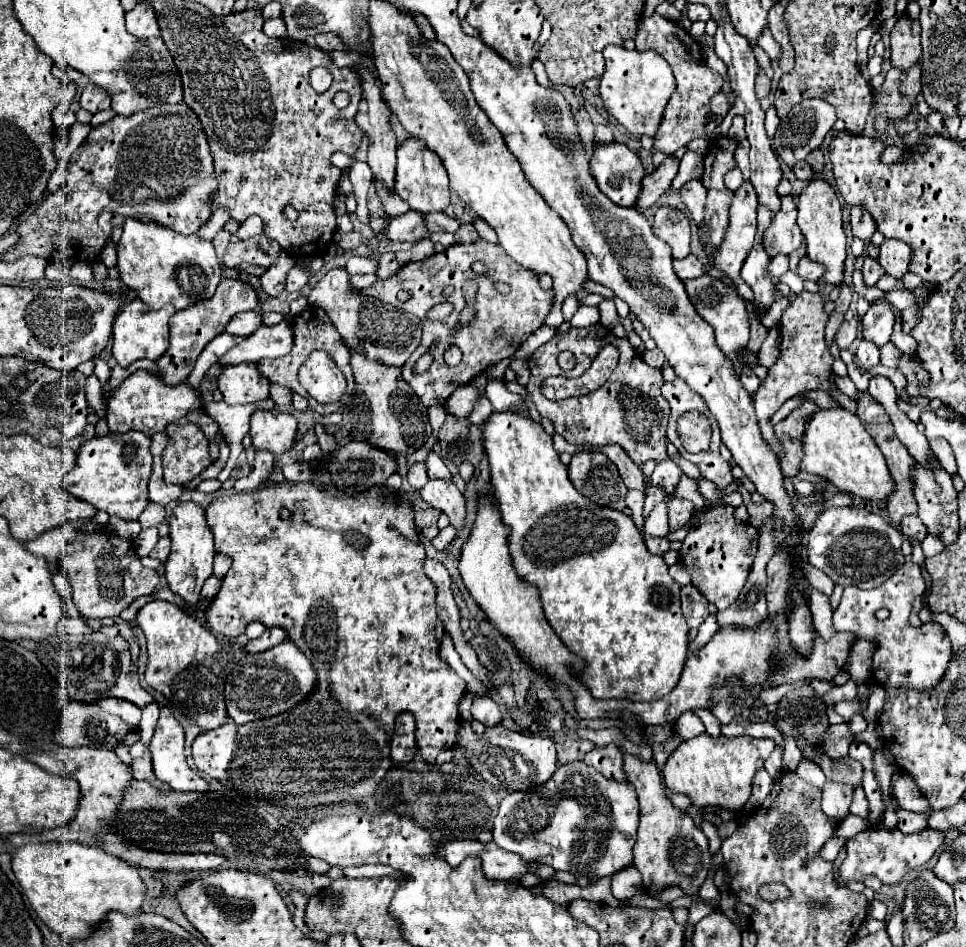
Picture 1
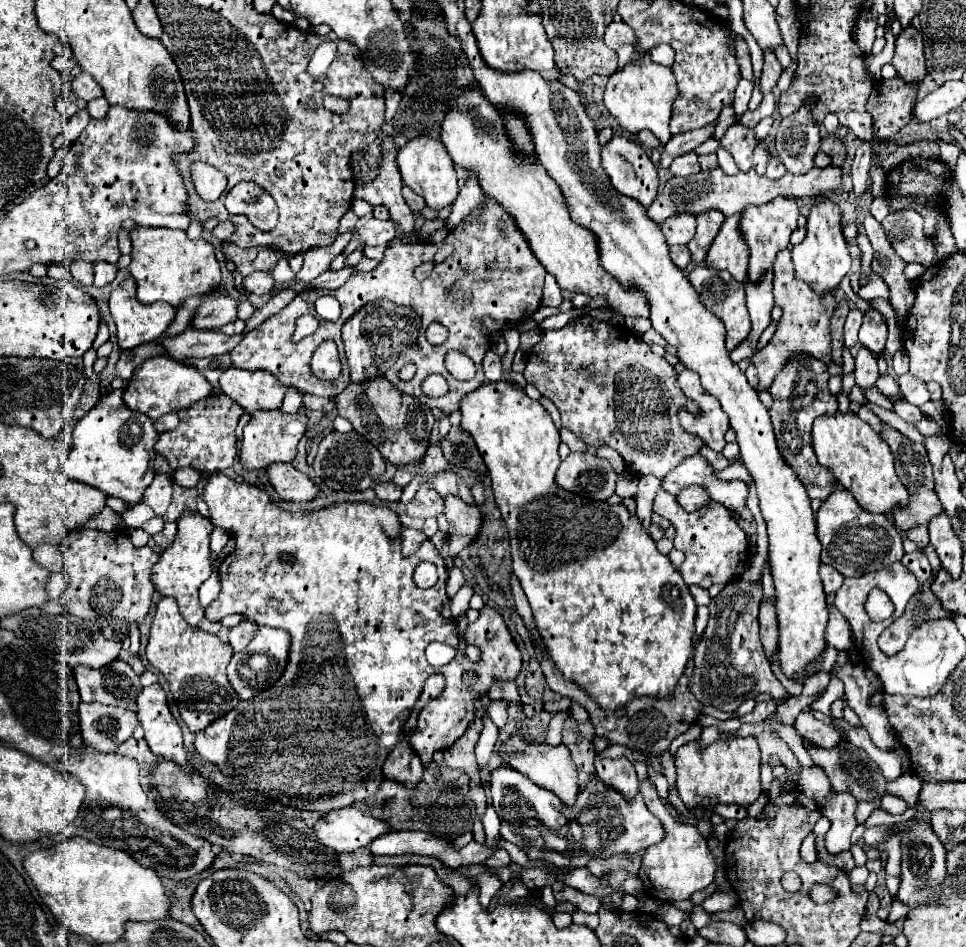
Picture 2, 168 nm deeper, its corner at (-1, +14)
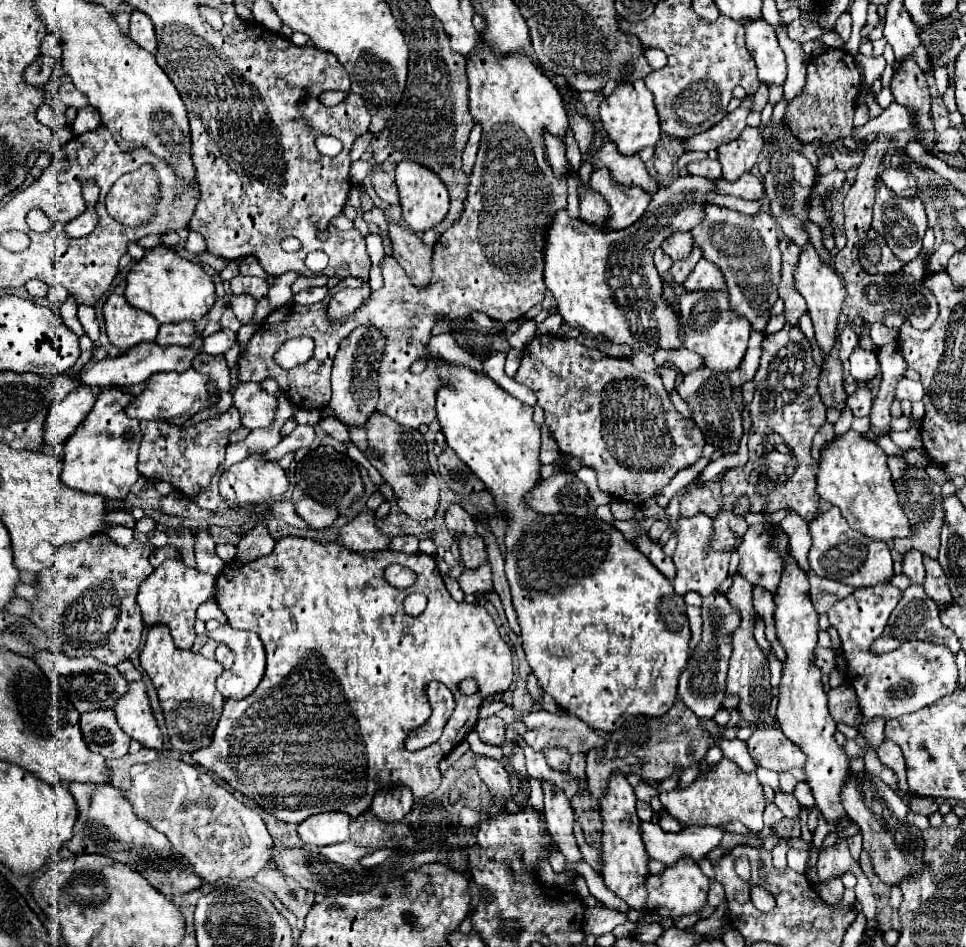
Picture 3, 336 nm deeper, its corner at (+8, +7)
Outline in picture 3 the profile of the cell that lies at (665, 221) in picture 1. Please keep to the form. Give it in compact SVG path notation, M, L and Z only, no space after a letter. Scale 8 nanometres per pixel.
M673 233L671 237L667 237L661 245L661 249L673 259L685 259L689 255L689 251L693 249L693 237L691 233Z

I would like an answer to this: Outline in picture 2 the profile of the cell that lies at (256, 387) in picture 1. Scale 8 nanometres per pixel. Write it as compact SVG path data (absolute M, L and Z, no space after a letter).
M230 368L220 376L220 388L248 414L256 410L276 410L282 406L286 386L270 372Z

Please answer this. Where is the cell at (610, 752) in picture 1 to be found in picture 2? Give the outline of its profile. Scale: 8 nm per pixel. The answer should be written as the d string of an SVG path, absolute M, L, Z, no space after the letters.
M622 756L622 758L596 758L596 776L610 788L616 788L616 792L622 792L626 800L632 800L638 794L638 778L634 766Z

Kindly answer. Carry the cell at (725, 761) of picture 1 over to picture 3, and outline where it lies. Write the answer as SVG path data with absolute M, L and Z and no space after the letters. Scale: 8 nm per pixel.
M723 757L721 763L711 765L689 787L663 791L659 795L663 807L683 825L715 825L721 827L729 821L741 821L749 831L763 829L763 787L755 773L745 773L737 763Z

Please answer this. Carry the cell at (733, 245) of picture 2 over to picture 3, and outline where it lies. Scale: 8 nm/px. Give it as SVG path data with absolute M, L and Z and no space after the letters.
M701 259L695 269L691 271L691 275L685 279L685 289L687 291L697 291L697 289L727 289L725 277L719 271L719 267L715 267L711 261Z

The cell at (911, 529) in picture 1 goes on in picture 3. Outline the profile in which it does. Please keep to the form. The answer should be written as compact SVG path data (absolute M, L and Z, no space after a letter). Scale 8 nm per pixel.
M911 549L907 555L903 555L903 573L911 577L913 583L923 583L925 569L923 569L923 555L917 549Z

